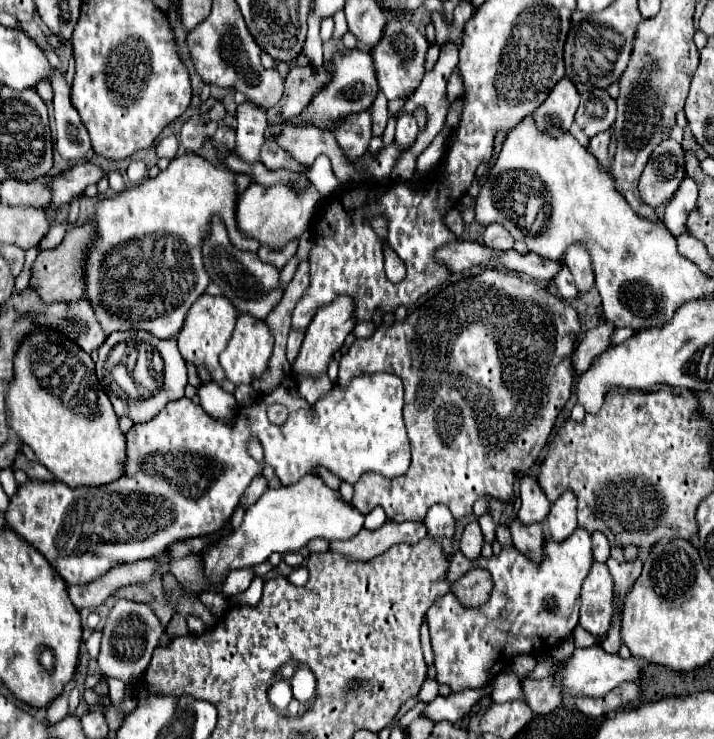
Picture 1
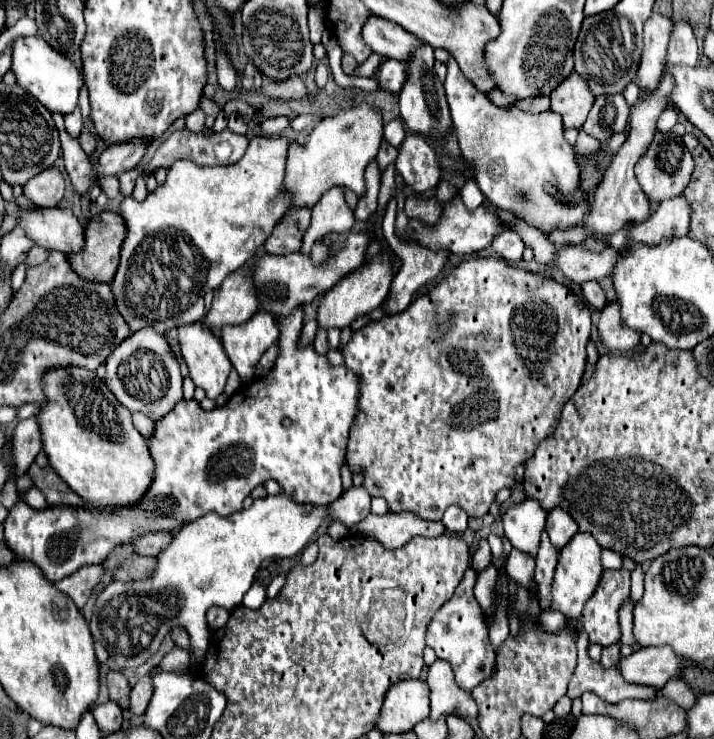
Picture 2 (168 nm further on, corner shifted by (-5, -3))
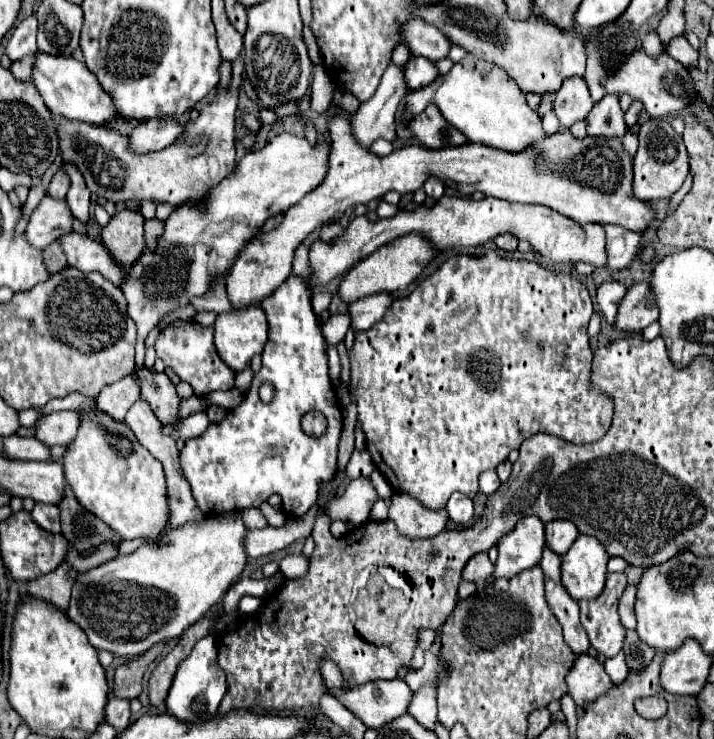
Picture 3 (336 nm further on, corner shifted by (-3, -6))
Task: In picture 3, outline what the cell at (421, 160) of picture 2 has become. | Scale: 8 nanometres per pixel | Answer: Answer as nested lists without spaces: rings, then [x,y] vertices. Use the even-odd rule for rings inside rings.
[[[429,176],[425,180],[425,184],[423,184],[423,190],[425,190],[427,196],[433,196],[435,200],[439,200],[443,196],[443,192],[445,192],[445,184],[441,184],[441,180],[437,180],[435,176]]]

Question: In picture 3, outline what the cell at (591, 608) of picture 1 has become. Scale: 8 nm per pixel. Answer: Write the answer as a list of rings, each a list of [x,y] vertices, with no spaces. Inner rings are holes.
[[[609,574],[603,594],[591,600],[581,600],[581,626],[585,628],[591,646],[611,658],[617,656],[623,650],[623,640],[625,640],[625,628],[619,622],[617,614],[617,604],[627,586],[625,574]]]

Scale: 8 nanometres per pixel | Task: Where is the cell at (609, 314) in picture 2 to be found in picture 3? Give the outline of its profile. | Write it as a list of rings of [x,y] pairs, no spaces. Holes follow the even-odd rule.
[[[647,282],[629,286],[625,298],[617,308],[617,318],[613,322],[615,332],[641,334],[649,324],[653,324],[659,318],[657,308],[645,304],[645,294],[647,294]]]

